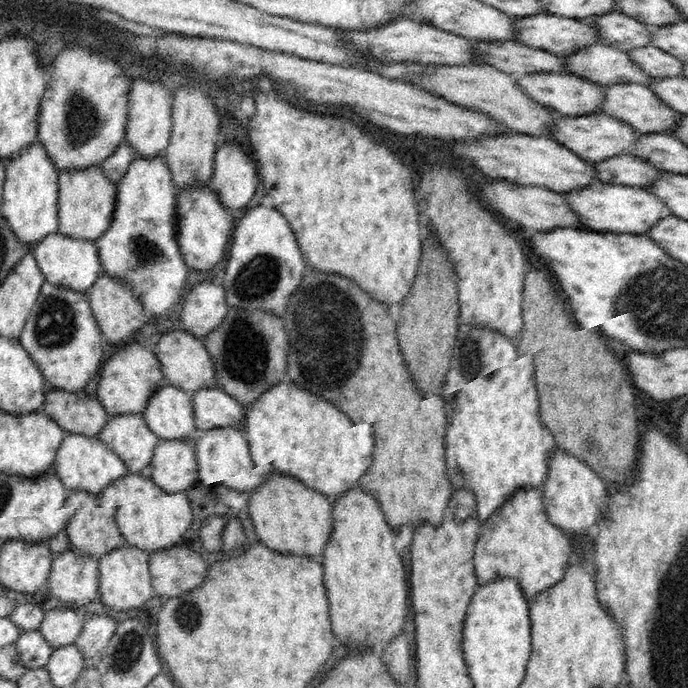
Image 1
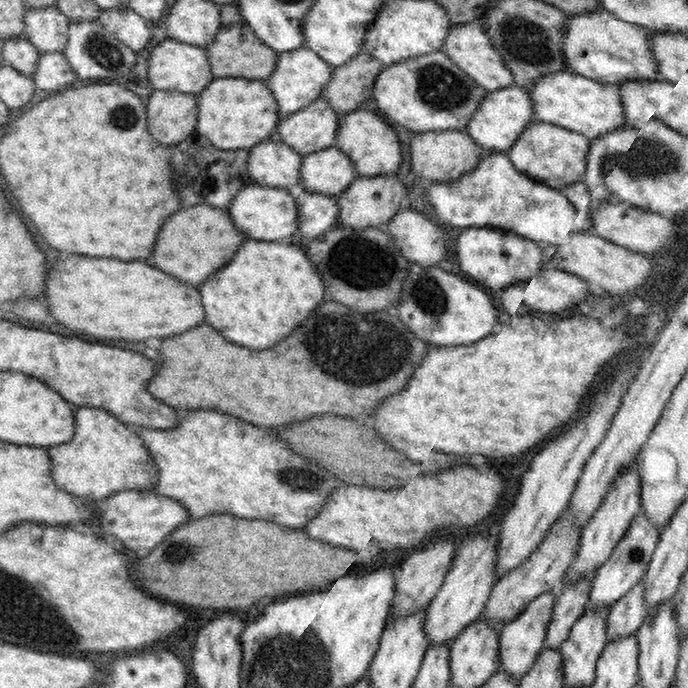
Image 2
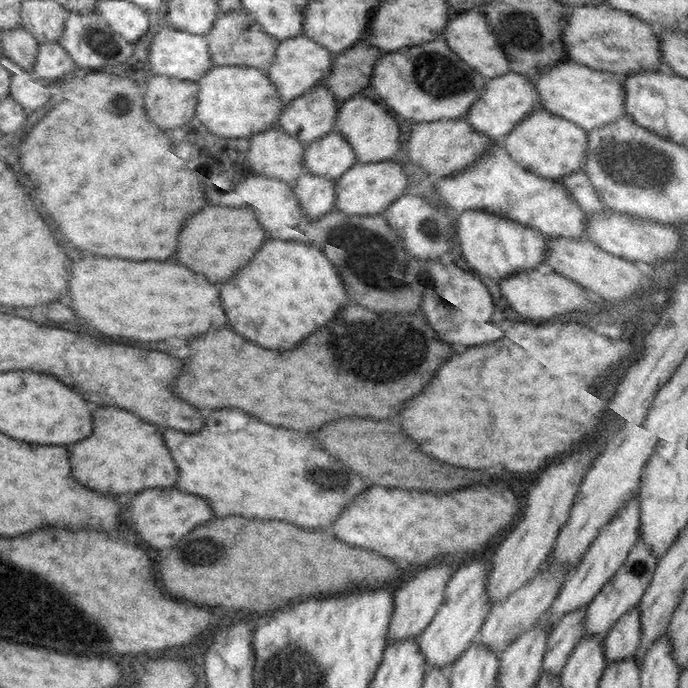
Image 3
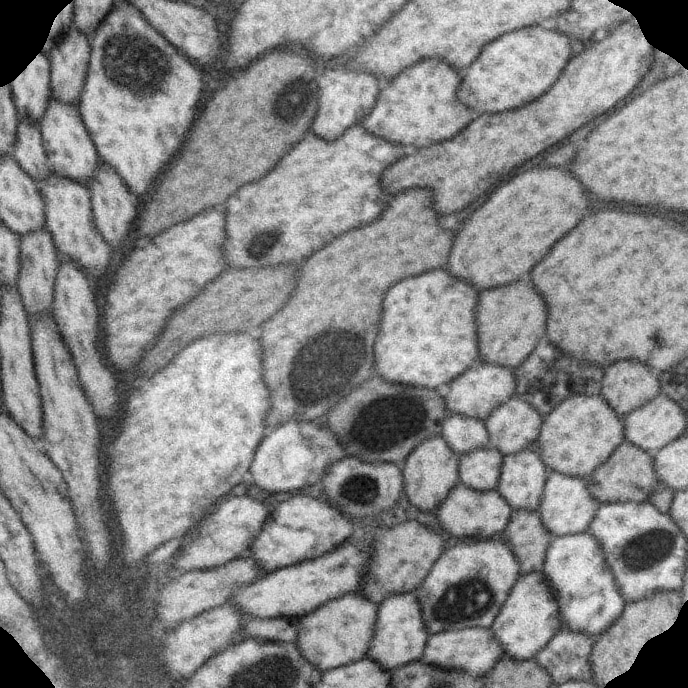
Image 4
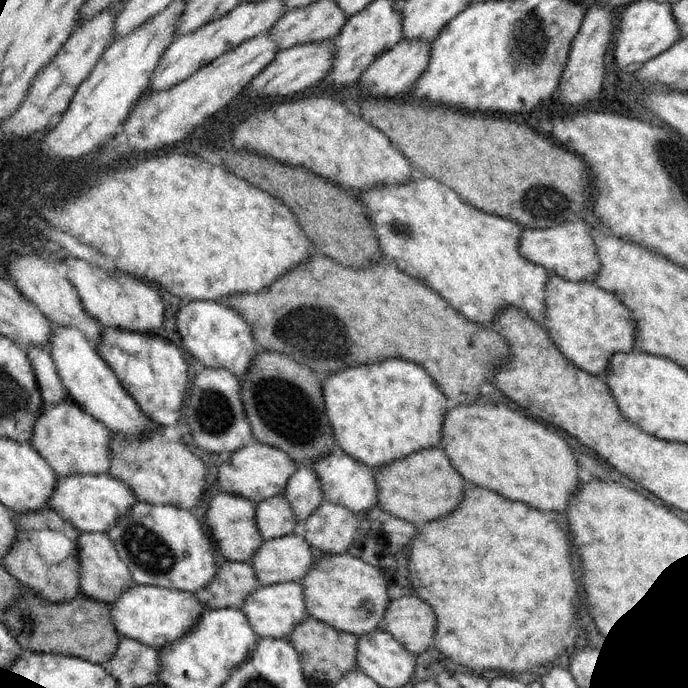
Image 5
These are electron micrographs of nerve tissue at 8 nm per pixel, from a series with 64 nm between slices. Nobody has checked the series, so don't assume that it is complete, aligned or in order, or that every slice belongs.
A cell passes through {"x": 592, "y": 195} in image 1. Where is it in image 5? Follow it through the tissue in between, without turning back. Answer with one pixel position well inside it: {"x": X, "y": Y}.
{"x": 427, "y": 9}

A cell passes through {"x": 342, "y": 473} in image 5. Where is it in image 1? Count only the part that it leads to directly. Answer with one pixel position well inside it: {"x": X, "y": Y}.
{"x": 223, "y": 459}

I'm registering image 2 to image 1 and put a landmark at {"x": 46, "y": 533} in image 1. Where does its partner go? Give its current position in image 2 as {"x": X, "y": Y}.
{"x": 239, "y": 4}

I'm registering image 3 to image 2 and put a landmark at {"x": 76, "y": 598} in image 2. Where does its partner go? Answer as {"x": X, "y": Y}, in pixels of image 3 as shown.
{"x": 91, "y": 597}

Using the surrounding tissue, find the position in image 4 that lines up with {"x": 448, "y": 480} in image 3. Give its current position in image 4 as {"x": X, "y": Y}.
{"x": 185, "y": 326}

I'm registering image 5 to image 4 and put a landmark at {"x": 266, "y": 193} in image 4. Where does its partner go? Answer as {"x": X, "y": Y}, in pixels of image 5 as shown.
{"x": 454, "y": 215}

